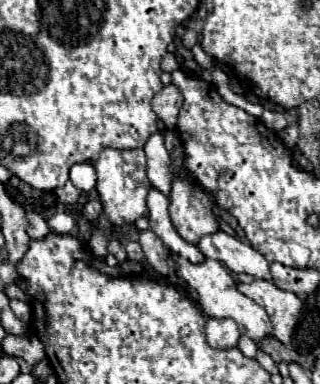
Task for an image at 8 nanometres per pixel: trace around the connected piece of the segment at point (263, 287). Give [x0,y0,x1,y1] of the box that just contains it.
[237,279,303,343]

